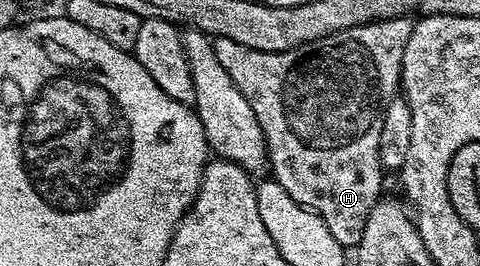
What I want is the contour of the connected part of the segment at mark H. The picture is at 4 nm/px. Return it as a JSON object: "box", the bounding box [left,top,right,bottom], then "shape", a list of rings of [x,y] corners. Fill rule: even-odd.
{"box":[214,16,415,250],"shape":[[[410,16],[377,20],[364,26],[352,26],[328,38],[308,42],[283,52],[265,52],[240,46],[232,38],[214,40],[216,58],[228,70],[228,78],[236,82],[240,94],[256,114],[264,134],[268,168],[273,180],[296,202],[305,204],[328,226],[328,231],[343,250],[357,249],[364,238],[364,222],[372,214],[372,206],[383,195],[380,162],[380,126],[384,126],[386,104],[395,95],[402,74],[404,46],[412,34],[415,21]]]}

